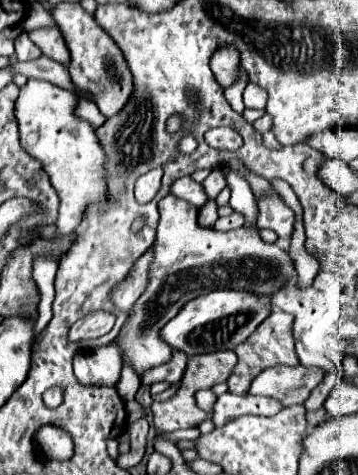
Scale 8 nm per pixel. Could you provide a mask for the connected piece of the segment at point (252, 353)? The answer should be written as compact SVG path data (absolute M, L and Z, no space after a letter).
M275 311L264 319L264 323L260 324L254 333L252 333L244 343L240 343L234 353L238 355L238 363L232 371L232 375L228 377L228 391L232 393L240 393L240 395L248 395L250 383L254 381L254 377L258 373L262 373L264 369L278 365L278 363L286 363L286 365L296 365L298 357L296 357L295 343L290 333L292 327L292 315L282 311Z

